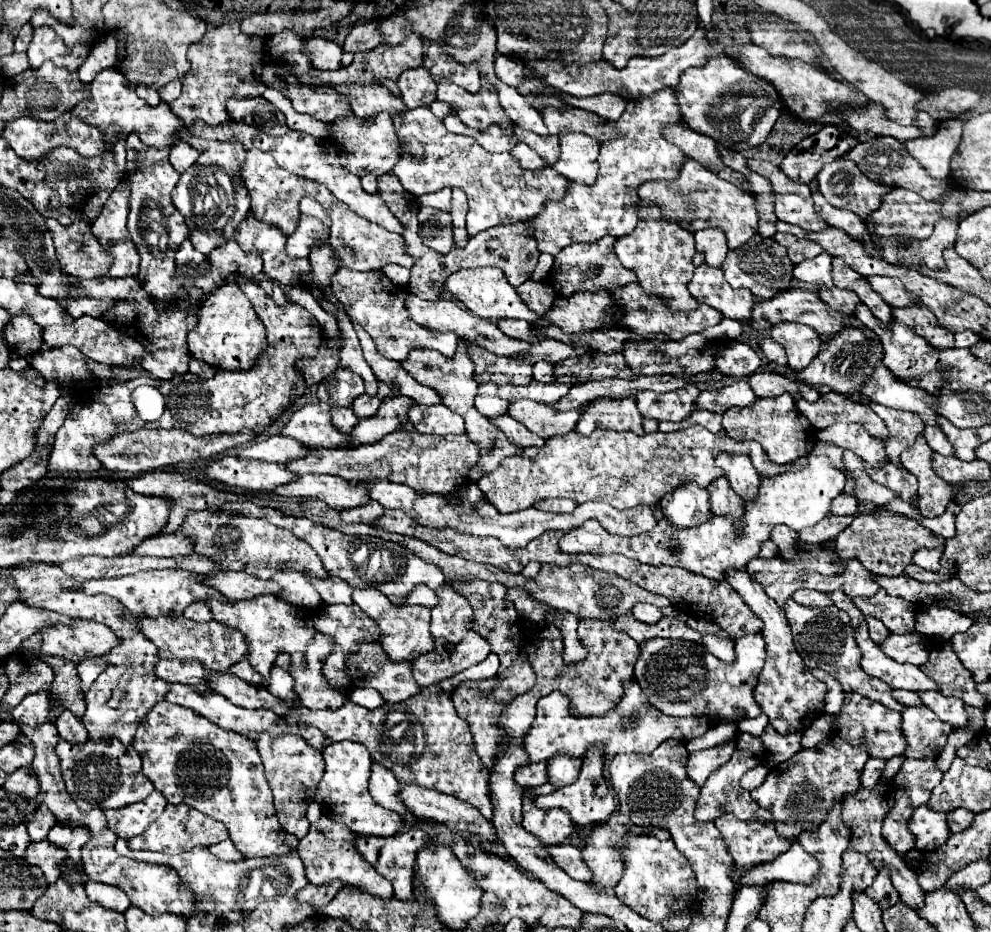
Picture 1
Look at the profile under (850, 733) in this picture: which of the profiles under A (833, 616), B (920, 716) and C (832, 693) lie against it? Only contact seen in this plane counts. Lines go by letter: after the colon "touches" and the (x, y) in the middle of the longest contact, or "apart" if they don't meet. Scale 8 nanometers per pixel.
A: touches (873, 701)
B: touches (901, 734)
C: touches (842, 704)

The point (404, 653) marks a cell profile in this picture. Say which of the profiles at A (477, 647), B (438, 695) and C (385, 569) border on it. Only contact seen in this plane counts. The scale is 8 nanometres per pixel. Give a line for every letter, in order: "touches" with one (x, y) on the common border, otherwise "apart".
A: touches (432, 637)
B: apart
C: touches (380, 592)

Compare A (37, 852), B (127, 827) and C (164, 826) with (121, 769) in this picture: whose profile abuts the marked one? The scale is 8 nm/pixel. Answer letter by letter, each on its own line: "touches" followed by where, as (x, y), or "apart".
A: apart
B: touches (130, 804)
C: apart

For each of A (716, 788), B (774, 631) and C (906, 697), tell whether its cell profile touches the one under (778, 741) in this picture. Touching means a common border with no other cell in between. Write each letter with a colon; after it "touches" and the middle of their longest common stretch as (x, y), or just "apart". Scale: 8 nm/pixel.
A: touches (764, 748)
B: touches (784, 733)
C: apart

